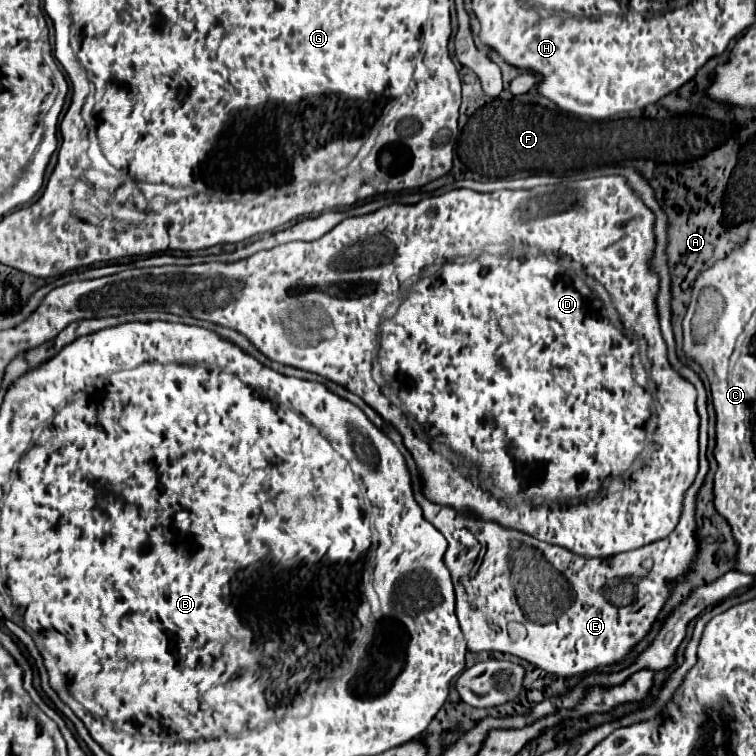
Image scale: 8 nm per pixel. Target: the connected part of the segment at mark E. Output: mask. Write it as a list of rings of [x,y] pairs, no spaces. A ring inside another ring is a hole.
[[[698,380],[694,386],[698,390],[696,404],[700,414],[700,470],[698,470],[696,482],[690,486],[686,494],[684,514],[680,516],[676,530],[668,538],[612,558],[580,558],[578,554],[572,554],[566,548],[558,548],[546,542],[536,542],[534,538],[528,538],[526,534],[520,534],[516,530],[504,530],[502,526],[496,526],[496,522],[480,522],[472,516],[458,516],[452,508],[426,502],[426,498],[420,492],[416,466],[412,462],[412,456],[408,454],[406,464],[412,474],[414,498],[424,508],[424,518],[436,530],[440,530],[448,540],[446,566],[452,574],[452,582],[456,588],[456,618],[464,634],[468,652],[504,652],[504,654],[518,656],[556,678],[572,678],[572,676],[586,674],[590,670],[600,670],[604,666],[622,662],[632,652],[632,648],[648,636],[648,632],[652,630],[652,622],[656,622],[664,604],[672,596],[672,584],[676,584],[678,578],[686,578],[688,572],[692,572],[692,566],[696,564],[696,556],[698,556],[696,494],[702,488],[704,476],[708,472],[708,460],[706,460],[708,412],[706,412],[706,390],[702,380]],[[508,622],[524,624],[528,632],[526,638],[520,642],[512,642],[506,632]]]

